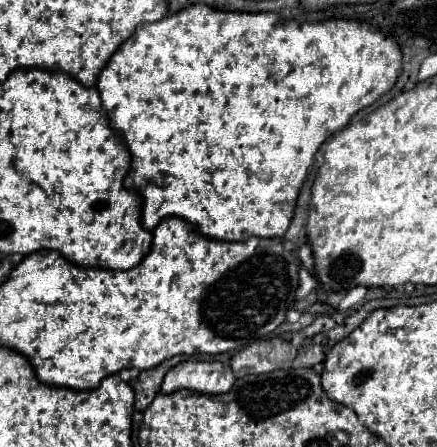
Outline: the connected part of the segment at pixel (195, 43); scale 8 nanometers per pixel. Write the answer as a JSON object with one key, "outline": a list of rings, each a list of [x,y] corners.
{"outline":[[[204,3],[188,5],[182,11],[168,15],[154,23],[142,23],[134,35],[124,41],[110,57],[108,65],[98,77],[98,91],[102,97],[102,109],[108,113],[112,127],[124,137],[132,155],[132,171],[128,175],[128,187],[138,189],[144,199],[142,225],[154,229],[164,217],[182,217],[198,233],[220,241],[244,241],[248,237],[282,237],[294,217],[296,199],[314,163],[320,145],[338,129],[342,129],[352,115],[372,105],[380,95],[388,93],[398,75],[402,75],[402,51],[390,35],[382,35],[378,27],[356,19],[328,19],[318,23],[280,23],[280,15],[272,11],[242,13],[242,11],[218,11]]]}

